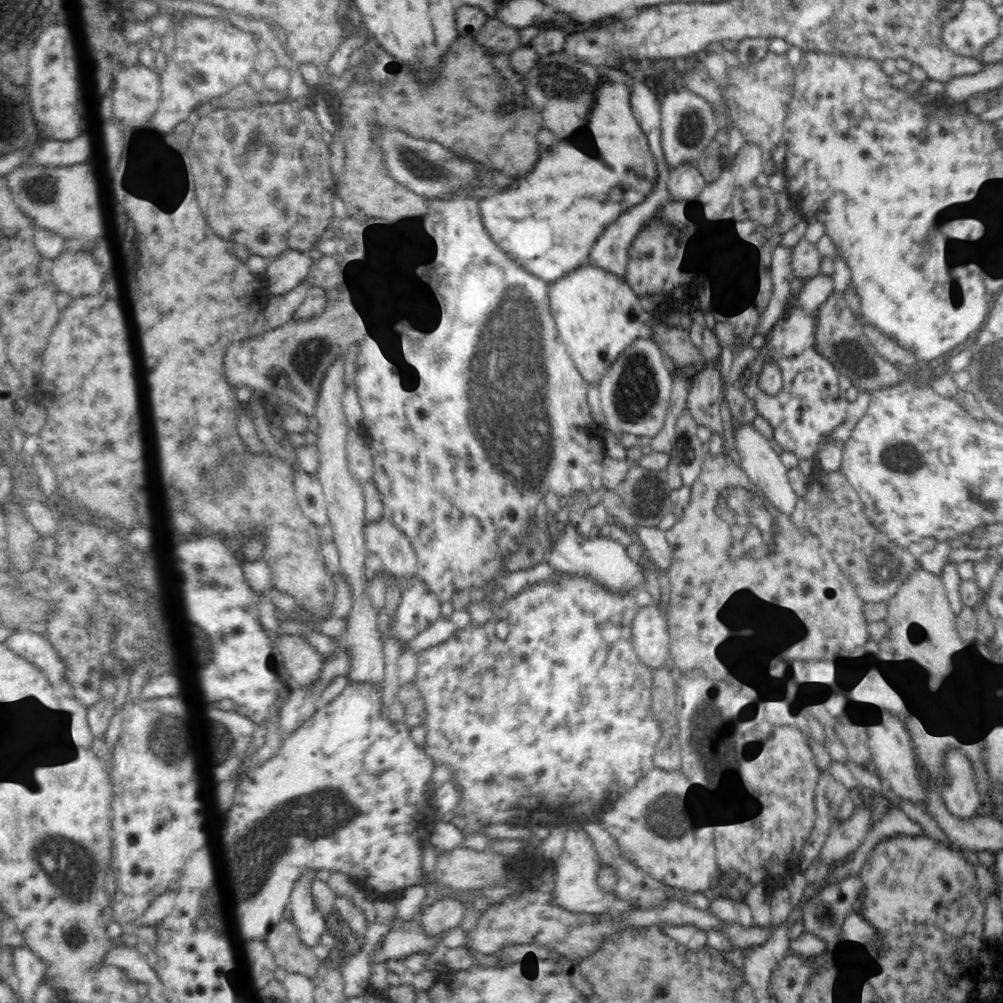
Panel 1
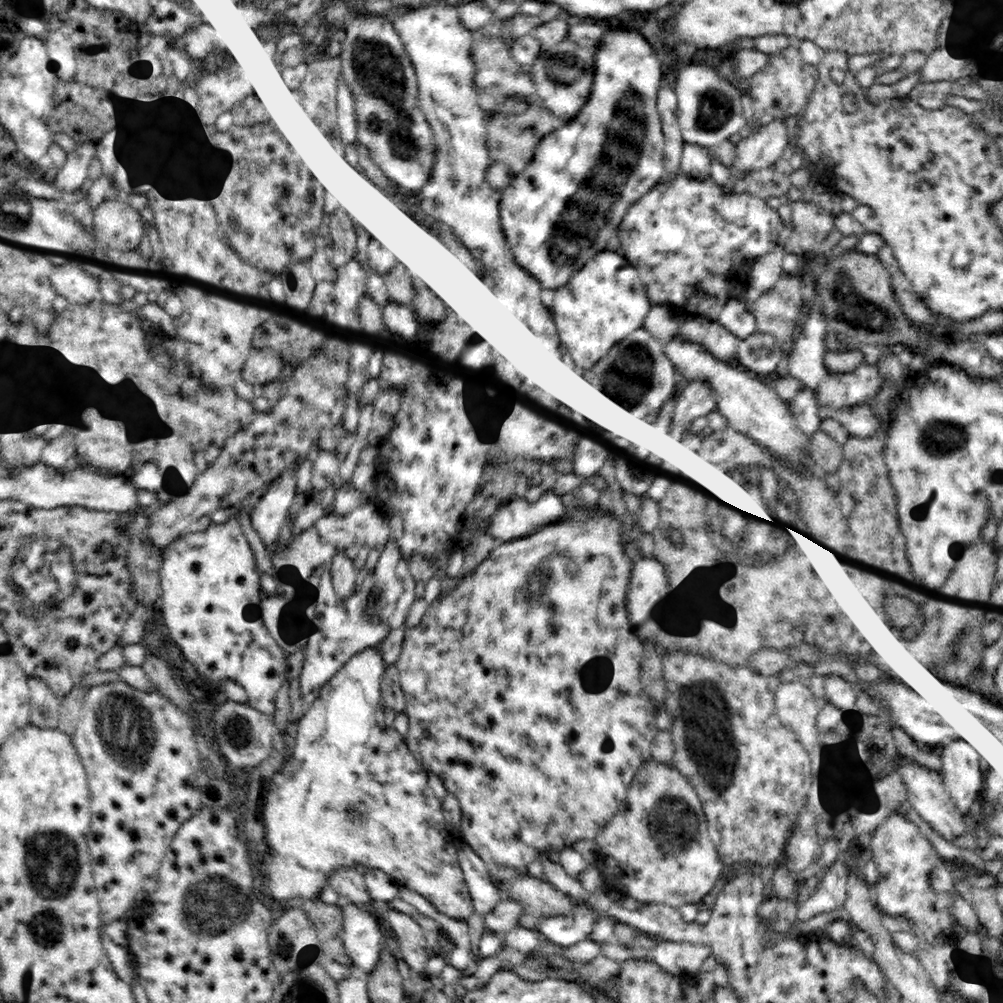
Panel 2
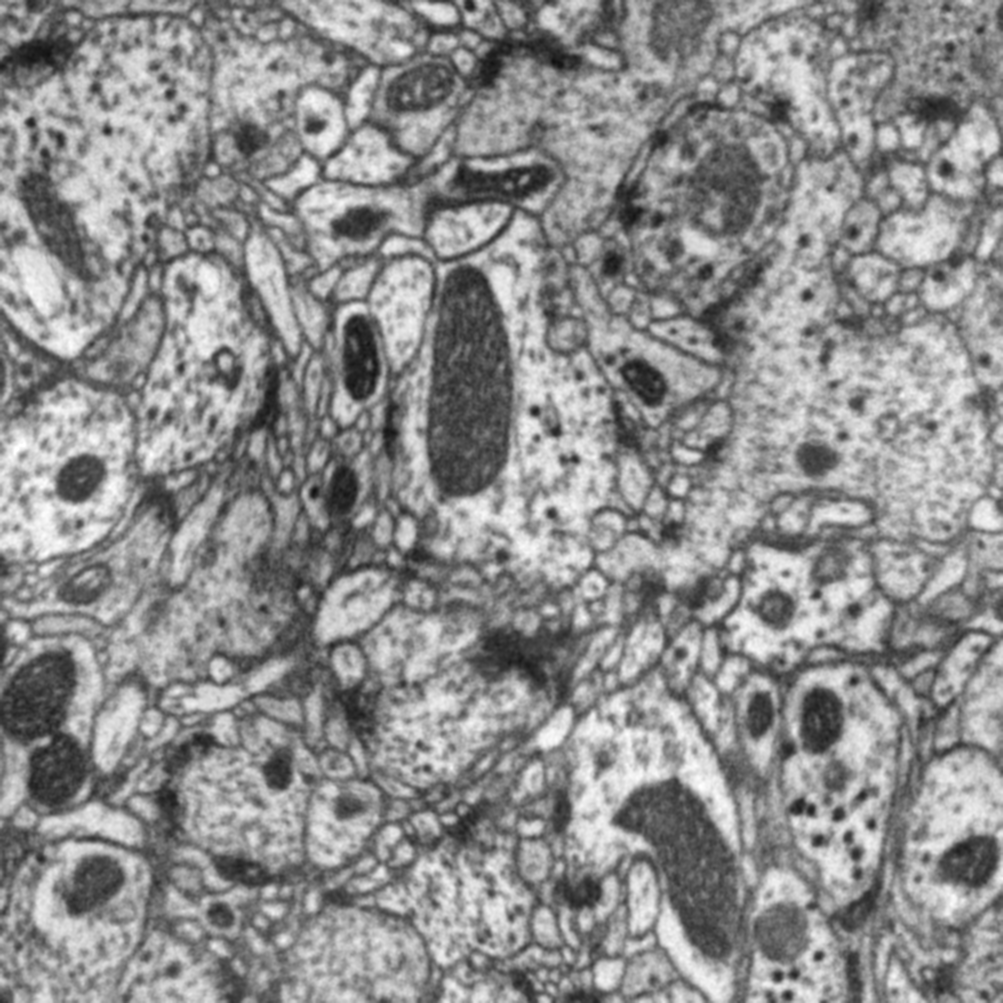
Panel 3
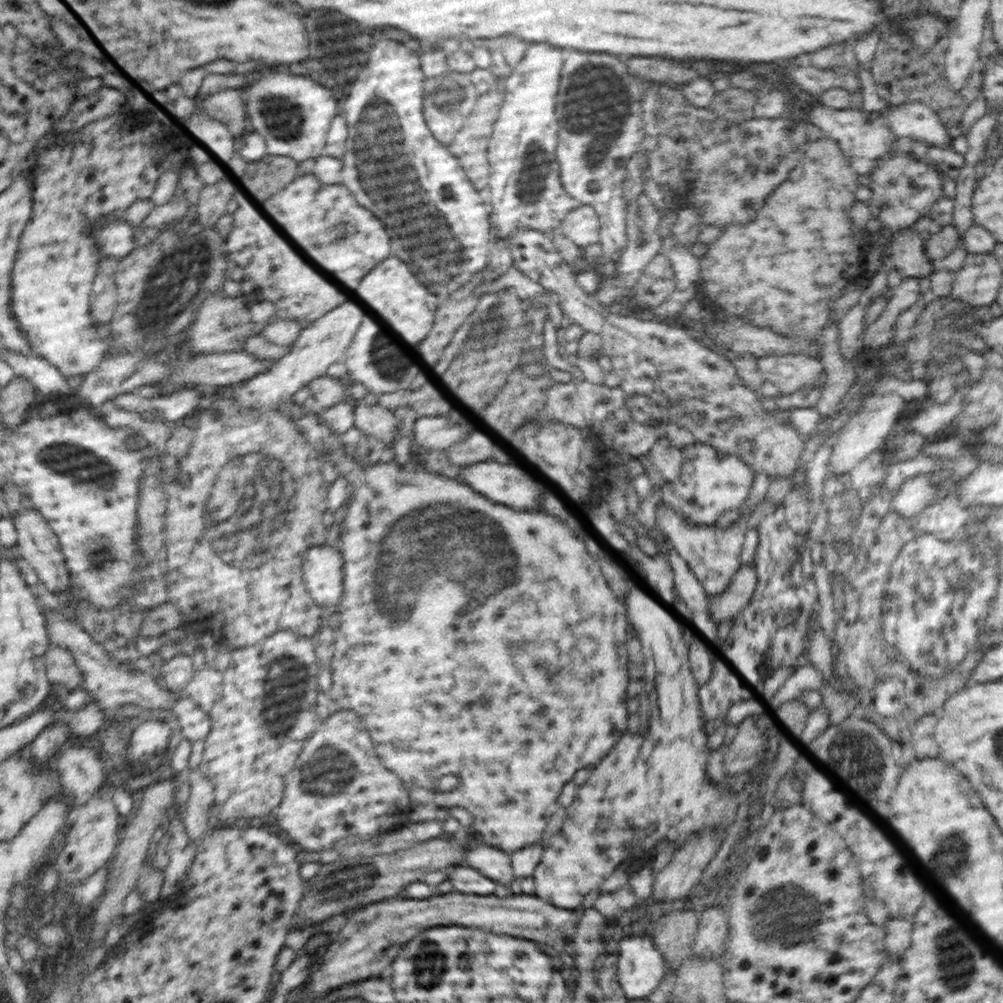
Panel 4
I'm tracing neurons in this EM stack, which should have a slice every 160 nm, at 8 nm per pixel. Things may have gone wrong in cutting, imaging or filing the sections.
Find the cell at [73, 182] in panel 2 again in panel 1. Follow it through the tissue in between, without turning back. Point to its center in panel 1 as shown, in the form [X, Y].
[54, 154]

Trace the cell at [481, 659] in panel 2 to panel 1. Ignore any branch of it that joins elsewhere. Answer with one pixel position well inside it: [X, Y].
[553, 718]

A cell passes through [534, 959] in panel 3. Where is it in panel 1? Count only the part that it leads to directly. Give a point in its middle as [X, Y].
[407, 937]

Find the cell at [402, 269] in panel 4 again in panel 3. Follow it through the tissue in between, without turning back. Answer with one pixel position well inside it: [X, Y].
[399, 297]

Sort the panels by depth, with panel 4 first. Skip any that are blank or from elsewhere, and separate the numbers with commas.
4, 2, 1, 3

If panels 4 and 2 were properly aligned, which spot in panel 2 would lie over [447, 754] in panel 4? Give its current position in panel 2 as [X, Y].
[557, 792]

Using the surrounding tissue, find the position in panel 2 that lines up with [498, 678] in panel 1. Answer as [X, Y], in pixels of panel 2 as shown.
[473, 673]

